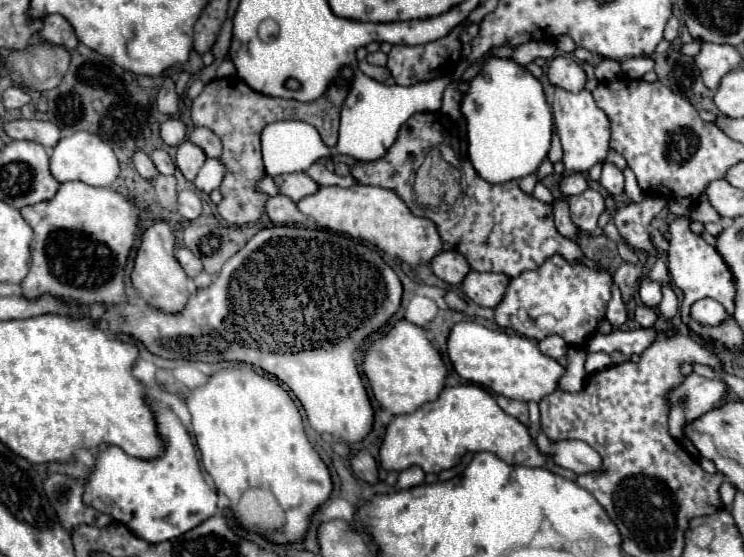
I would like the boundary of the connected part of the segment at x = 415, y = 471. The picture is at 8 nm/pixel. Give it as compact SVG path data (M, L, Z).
M408 467L408 469L400 471L400 475L398 475L400 489L408 489L408 487L414 487L420 483L424 483L424 471L420 467Z

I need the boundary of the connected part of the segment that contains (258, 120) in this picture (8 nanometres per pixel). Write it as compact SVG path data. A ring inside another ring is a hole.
M344 65L338 73L338 81L334 81L328 87L328 91L312 103L298 103L294 99L278 99L278 97L256 93L240 77L214 79L202 89L202 93L192 101L190 111L192 111L192 121L196 127L202 125L202 127L212 129L216 135L220 135L224 143L224 155L220 157L220 161L228 167L228 173L224 177L224 183L220 185L220 191L224 195L222 203L218 205L220 217L224 217L232 225L246 225L246 223L258 221L264 211L264 203L268 195L254 191L256 181L264 173L262 155L260 155L260 131L264 129L264 125L282 121L282 119L300 119L314 125L328 147L336 145L340 109L342 109L344 99L348 97L352 79L354 79L352 67Z

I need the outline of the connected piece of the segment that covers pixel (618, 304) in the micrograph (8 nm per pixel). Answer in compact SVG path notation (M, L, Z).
M612 285L612 299L606 308L606 320L612 325L613 328L620 328L626 323L628 319L627 310L620 295L618 285Z

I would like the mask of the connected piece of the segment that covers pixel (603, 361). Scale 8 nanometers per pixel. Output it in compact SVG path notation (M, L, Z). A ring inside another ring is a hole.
M588 353L588 357L586 357L586 371L588 371L588 373L602 371L602 369L606 369L608 365L612 365L610 355L604 355L604 353Z

